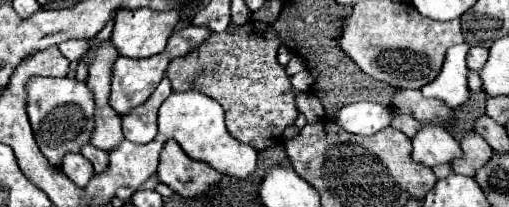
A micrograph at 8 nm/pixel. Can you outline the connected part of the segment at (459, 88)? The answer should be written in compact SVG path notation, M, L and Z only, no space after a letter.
M457 44L451 46L445 54L445 62L437 78L421 88L421 92L427 98L439 98L443 100L449 108L461 106L469 98L469 88L467 88L467 56L469 46L467 44Z

